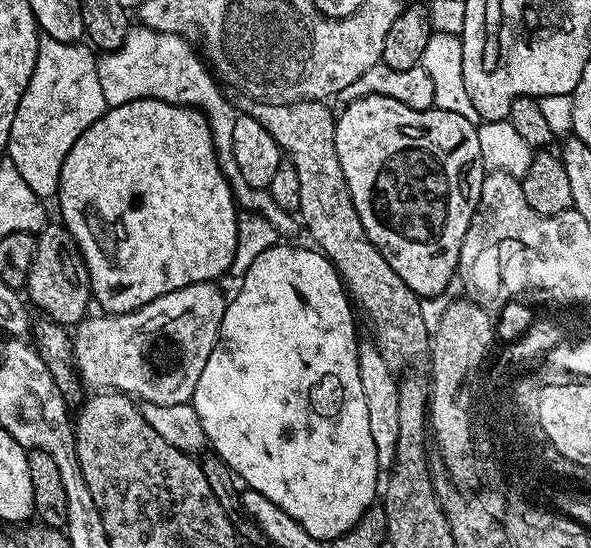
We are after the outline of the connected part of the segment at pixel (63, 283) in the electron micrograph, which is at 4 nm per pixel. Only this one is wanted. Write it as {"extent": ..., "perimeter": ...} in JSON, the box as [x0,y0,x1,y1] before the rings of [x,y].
{"extent":[26,223,93,327],"perimeter":[[[63,223],[55,224],[46,224],[36,238],[36,249],[32,252],[28,272],[26,297],[33,306],[36,304],[44,312],[43,316],[47,320],[65,327],[75,327],[89,316],[88,301],[90,305],[93,300],[92,284],[88,282],[88,268],[80,259],[76,240]]]}

